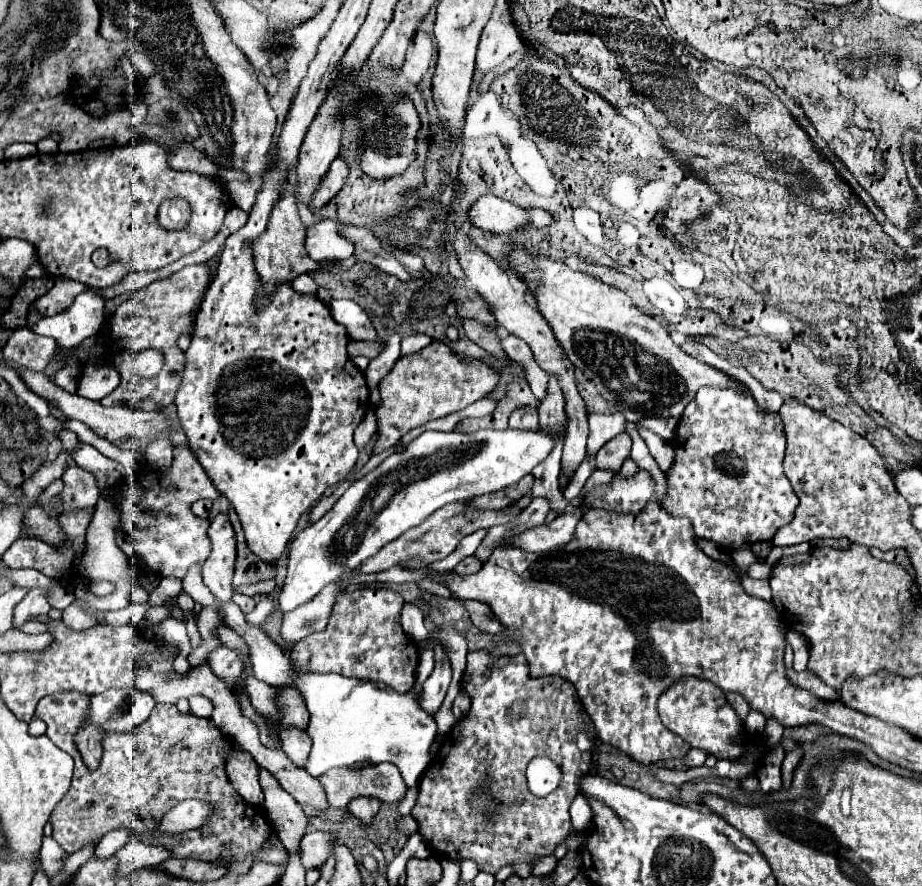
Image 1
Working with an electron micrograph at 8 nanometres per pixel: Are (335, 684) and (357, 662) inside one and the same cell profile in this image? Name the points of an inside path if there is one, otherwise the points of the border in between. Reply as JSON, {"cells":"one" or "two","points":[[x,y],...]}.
{"cells":"two","points":[[298,671],[314,671],[322,674],[338,673],[345,677],[377,680],[378,682],[389,684],[389,687]]}

